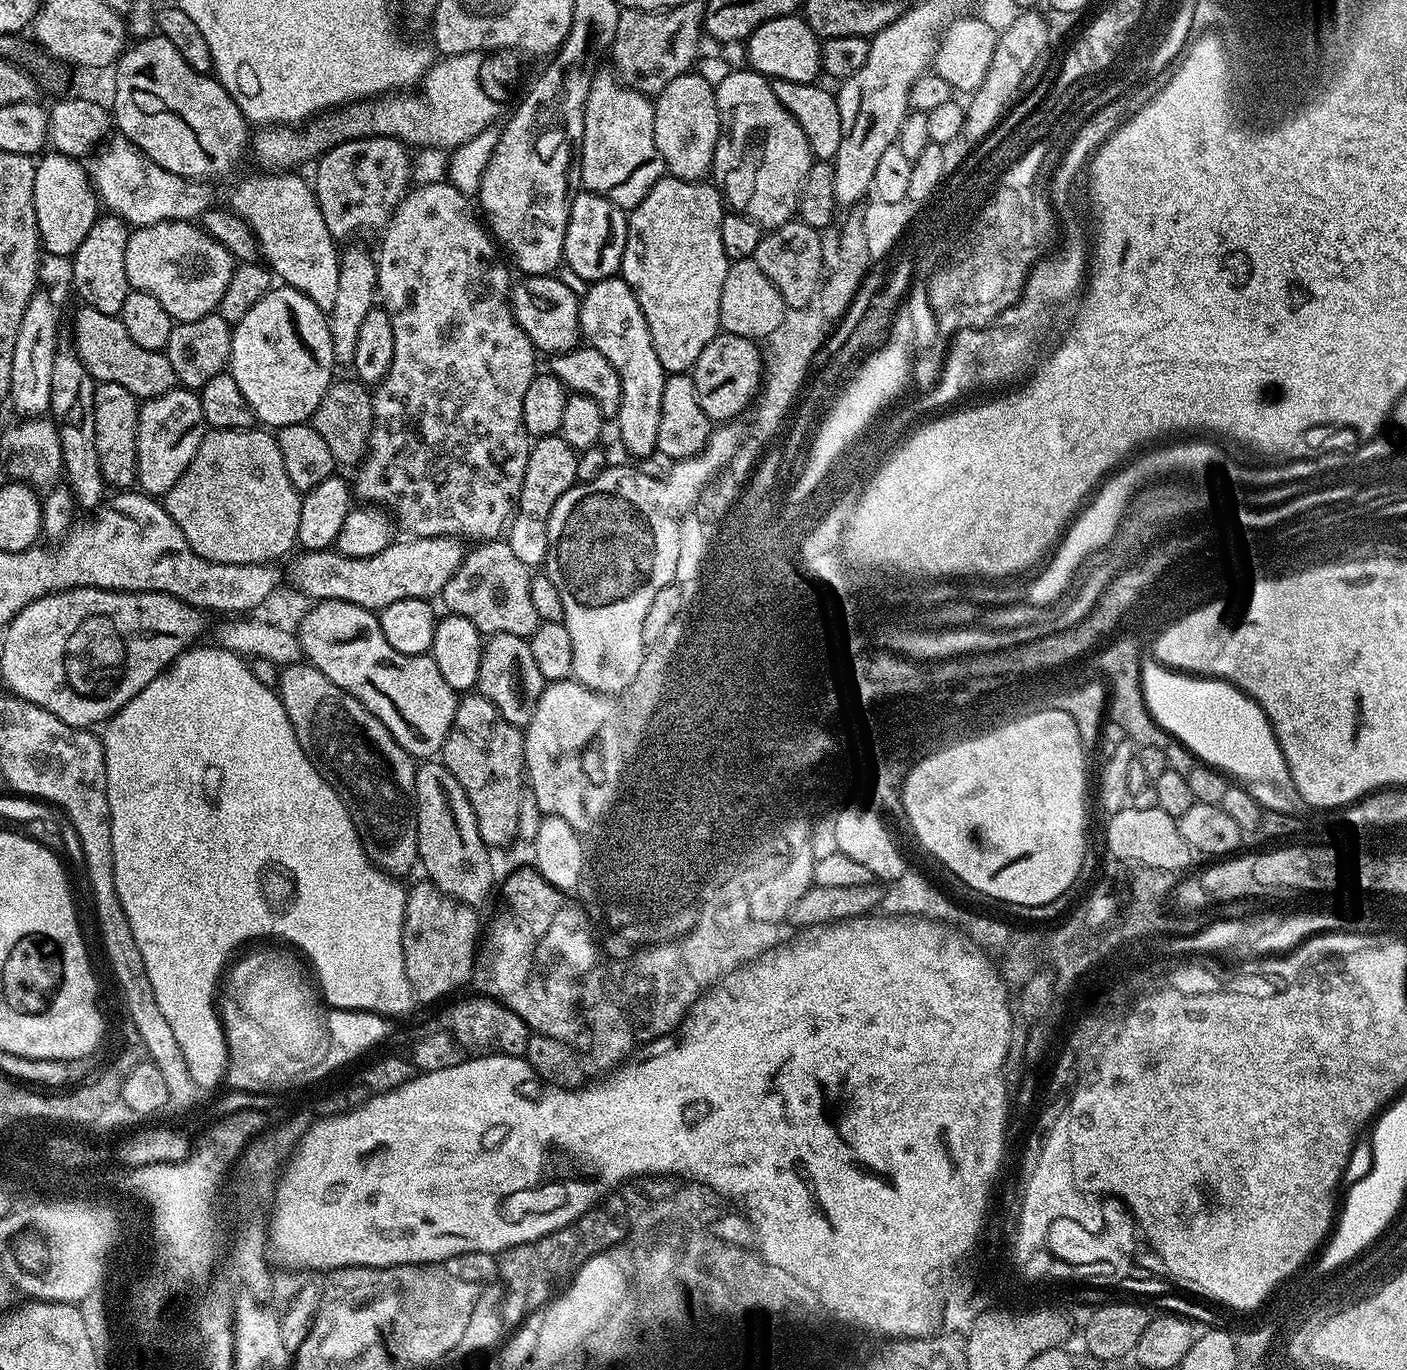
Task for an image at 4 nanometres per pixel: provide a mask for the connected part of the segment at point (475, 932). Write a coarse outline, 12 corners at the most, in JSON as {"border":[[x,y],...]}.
{"border":[[431,882],[407,889],[402,942],[419,1003],[471,981],[482,924]]}

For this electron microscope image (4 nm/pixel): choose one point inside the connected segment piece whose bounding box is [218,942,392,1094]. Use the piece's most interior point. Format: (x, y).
(276, 1021)

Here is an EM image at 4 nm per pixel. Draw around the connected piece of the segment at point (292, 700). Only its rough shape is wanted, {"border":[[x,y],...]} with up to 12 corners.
{"border":[[307,662],[278,695],[393,878],[418,864],[417,761]]}

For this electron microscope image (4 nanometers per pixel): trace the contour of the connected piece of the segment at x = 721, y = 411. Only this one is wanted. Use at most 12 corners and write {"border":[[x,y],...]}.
{"border":[[721,331],[691,370],[713,422],[731,421],[762,380],[757,341]]}

